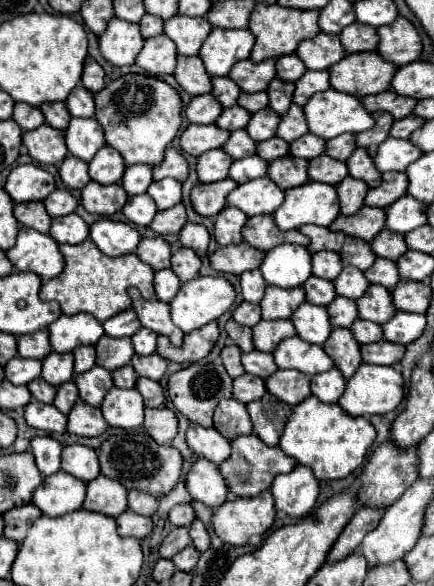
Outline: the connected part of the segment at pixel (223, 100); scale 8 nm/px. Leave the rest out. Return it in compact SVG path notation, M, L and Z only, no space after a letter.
M224 76L224 78L212 78L212 86L214 86L212 94L224 108L236 104L236 98L240 96L240 88L236 86L236 82L232 82L228 76Z

